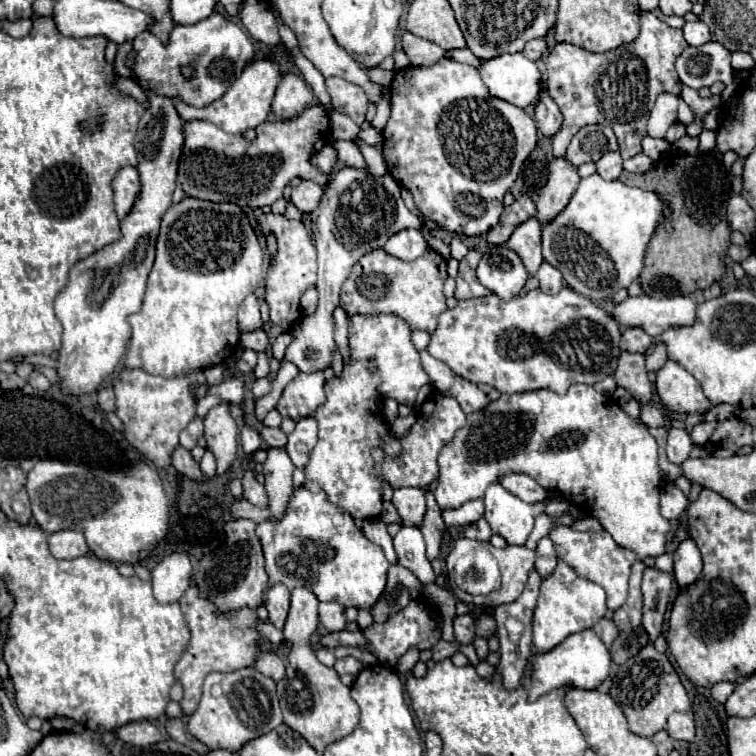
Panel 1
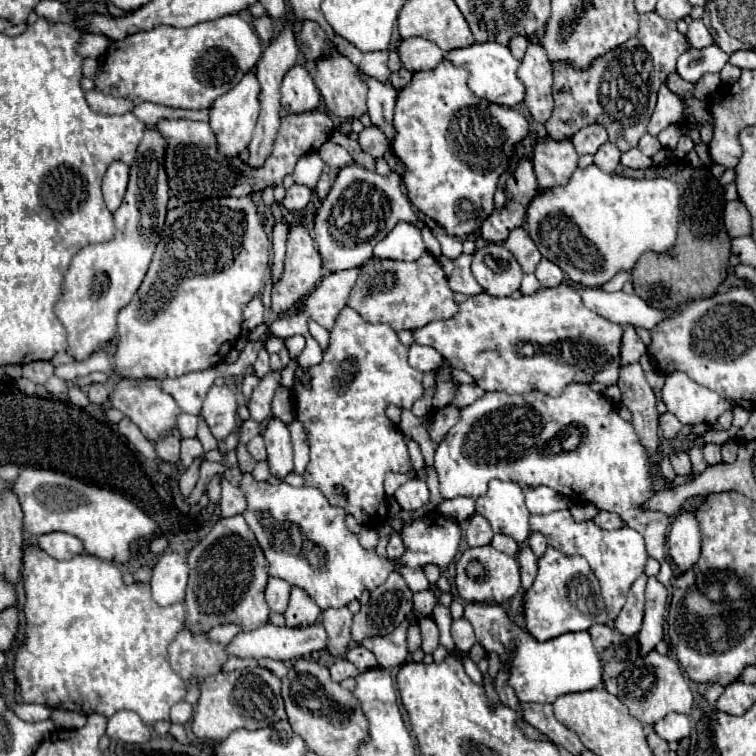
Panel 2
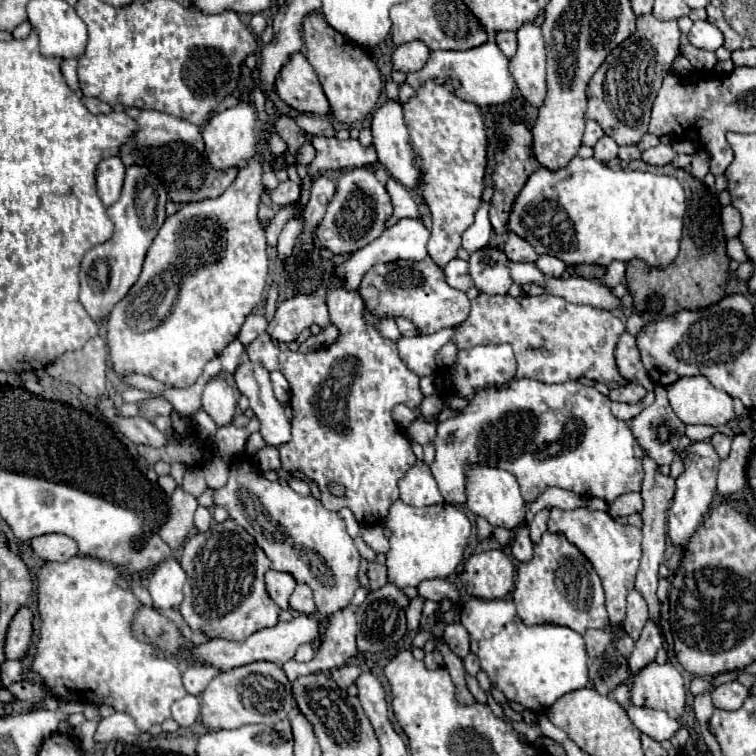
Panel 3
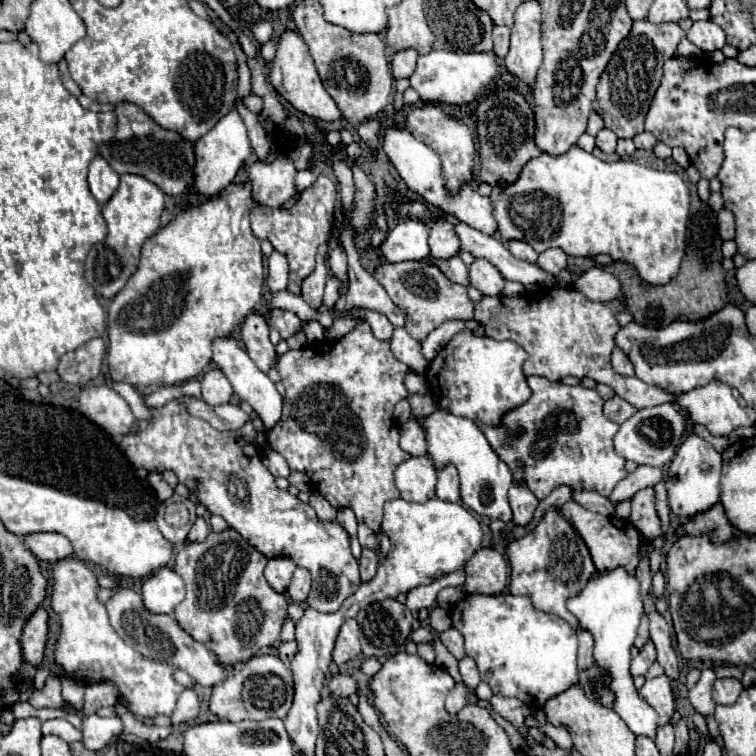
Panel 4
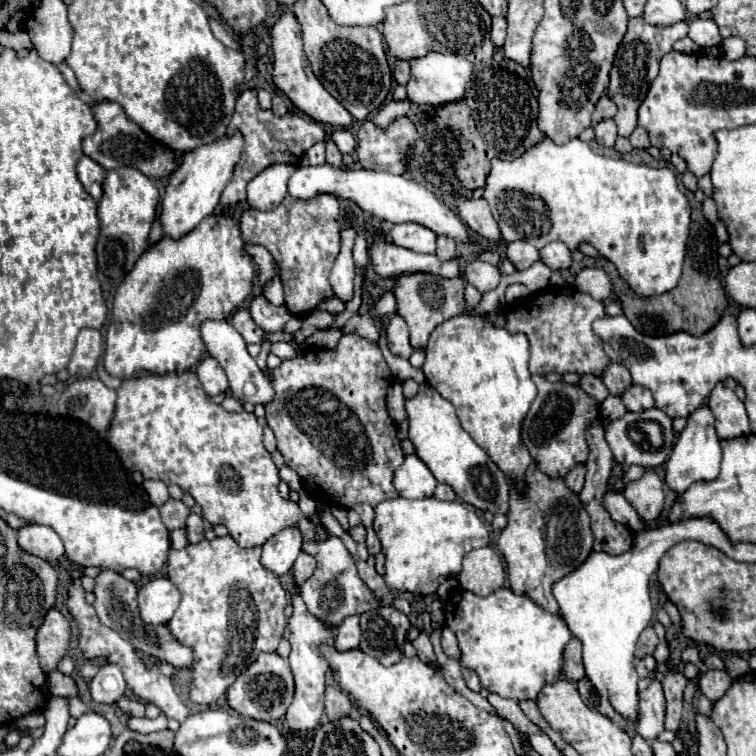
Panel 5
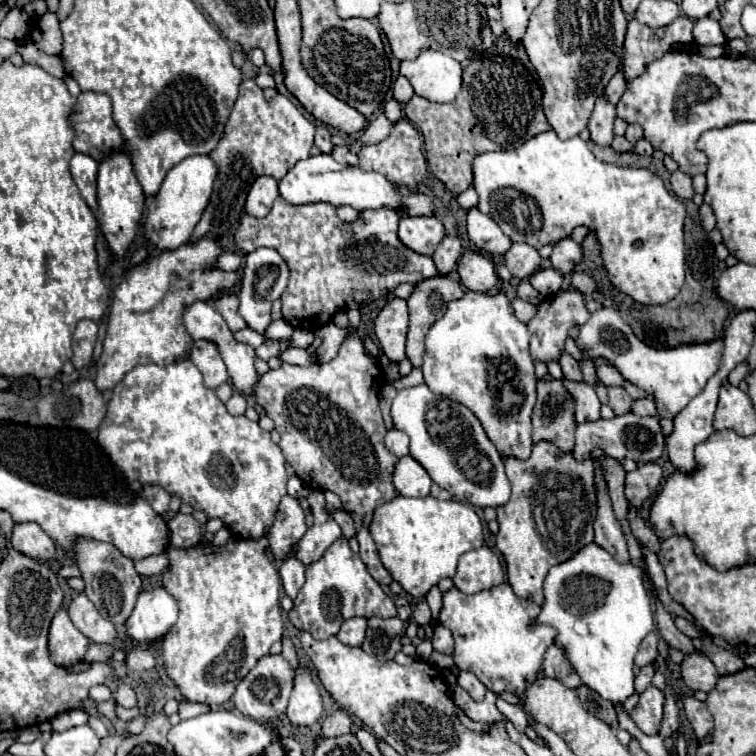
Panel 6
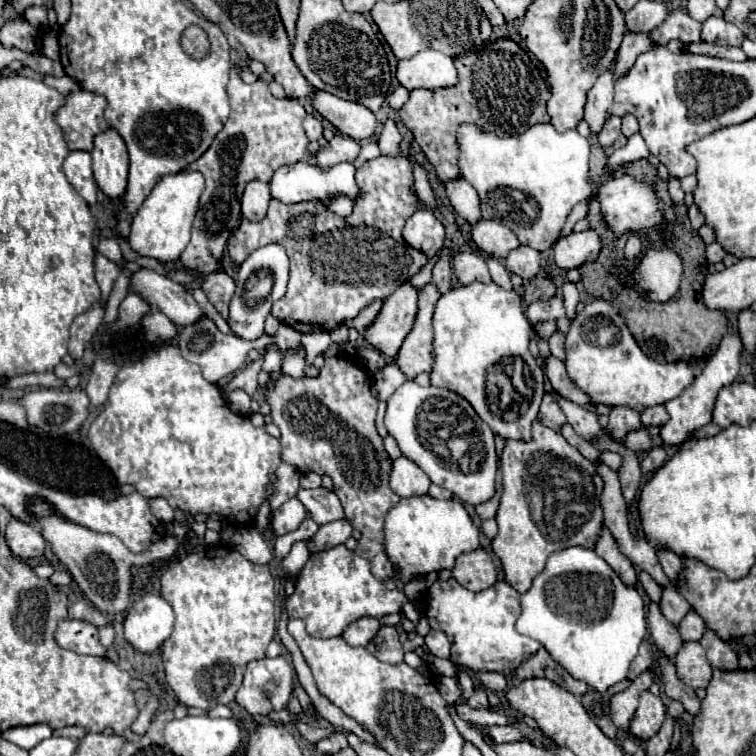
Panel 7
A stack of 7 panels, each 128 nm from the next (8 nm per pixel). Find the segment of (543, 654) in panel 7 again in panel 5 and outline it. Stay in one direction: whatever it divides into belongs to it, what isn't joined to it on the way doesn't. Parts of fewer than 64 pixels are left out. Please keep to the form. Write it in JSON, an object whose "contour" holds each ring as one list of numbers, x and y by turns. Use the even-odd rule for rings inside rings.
{"contour":[[572,638,564,650,564,678,580,680,584,676,586,672,582,664,582,642,578,638]]}

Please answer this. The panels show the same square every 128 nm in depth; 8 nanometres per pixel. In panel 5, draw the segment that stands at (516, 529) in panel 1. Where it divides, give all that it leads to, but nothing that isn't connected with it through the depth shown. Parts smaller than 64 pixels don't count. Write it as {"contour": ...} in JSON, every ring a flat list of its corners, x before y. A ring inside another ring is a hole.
{"contour":[[424,382,416,398,406,400,406,412,410,422,408,438,416,444,416,454,420,456,420,460,424,460,424,464,428,464,428,468,432,468,436,480,452,486,462,502,472,504,478,510,506,514,510,496,508,480,488,456,488,452,484,452,484,448,480,448,472,440,472,436,464,432,464,428,458,422,456,408]]}

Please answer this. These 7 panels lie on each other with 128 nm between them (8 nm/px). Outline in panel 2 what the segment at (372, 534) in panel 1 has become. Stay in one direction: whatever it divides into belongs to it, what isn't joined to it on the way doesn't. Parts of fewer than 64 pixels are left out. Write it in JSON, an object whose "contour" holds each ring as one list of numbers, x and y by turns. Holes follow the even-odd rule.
{"contour":[[390,560,390,562,394,566,394,570,398,570,404,576,404,580,412,588,412,592,420,592,420,590,428,588,428,580,426,580,426,576,424,576,424,572,420,568,406,568,398,560]]}

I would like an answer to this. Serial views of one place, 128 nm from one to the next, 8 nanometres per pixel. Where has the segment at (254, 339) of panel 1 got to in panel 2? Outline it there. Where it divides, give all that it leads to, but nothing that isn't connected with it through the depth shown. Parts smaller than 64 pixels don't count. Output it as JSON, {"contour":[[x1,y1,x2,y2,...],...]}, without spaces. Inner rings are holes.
{"contour":[[260,348,258,352,258,360,254,364,254,372,258,376,266,376,270,372,270,354,266,352,266,348]]}

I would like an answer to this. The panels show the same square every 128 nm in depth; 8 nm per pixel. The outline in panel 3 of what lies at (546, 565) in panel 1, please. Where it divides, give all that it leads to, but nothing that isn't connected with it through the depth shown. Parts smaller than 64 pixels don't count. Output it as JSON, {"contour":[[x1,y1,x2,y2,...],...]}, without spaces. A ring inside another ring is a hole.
{"contour":[[548,510,538,512,538,514,532,518,532,522,528,524,528,528,530,528,530,540,532,540,534,544,538,544,540,538,542,538,542,534,546,532,546,520,548,520]]}

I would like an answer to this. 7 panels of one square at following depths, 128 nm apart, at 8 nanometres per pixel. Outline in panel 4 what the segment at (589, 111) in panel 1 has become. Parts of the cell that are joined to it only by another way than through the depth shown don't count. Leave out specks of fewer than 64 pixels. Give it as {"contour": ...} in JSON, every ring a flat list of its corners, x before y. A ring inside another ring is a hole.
{"contour":[[638,20,634,22,630,34,618,44,600,76,596,100,592,102,592,108,602,116,604,126,618,138,634,138,636,134,644,132,644,118,660,86,664,60,676,56,676,46,684,36,686,32,676,22,652,24,650,20]]}

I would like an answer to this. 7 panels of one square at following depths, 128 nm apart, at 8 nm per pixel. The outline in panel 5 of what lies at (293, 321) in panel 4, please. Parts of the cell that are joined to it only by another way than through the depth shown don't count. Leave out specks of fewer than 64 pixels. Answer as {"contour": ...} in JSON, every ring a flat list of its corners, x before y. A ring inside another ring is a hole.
{"contour":[[258,296,250,304,250,314,254,322,264,330,264,332,280,332,284,324,290,320,290,312,286,306,274,306,266,298]]}

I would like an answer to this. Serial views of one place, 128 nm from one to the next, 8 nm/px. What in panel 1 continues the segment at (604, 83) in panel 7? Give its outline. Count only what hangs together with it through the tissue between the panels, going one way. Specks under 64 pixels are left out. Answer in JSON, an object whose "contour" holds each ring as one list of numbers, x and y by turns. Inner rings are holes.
{"contour":[[606,152,598,162,596,162,598,174,604,180,618,180,618,176,622,174,622,156,620,152]]}

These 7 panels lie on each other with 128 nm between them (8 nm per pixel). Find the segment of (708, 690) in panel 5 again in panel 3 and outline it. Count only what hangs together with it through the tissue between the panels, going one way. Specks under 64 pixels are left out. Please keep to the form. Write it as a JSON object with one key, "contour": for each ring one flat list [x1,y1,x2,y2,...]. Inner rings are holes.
{"contour":[[732,680,716,686,716,690,712,692,712,702,720,710,738,710,748,696,750,696,750,690,744,684]]}

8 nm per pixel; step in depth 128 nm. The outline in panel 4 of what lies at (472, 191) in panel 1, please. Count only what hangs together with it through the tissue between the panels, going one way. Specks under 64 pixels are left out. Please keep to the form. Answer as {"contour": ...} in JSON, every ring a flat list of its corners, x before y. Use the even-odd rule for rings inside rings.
{"contour":[[426,102,422,106,412,106,406,114,406,128,416,136,416,140,424,142,428,148,432,148,440,160,442,160,442,178,446,184,446,190,450,194,460,192,464,184,472,180,472,170,474,170,474,136,472,130,458,118,448,116,436,102],[442,214,430,226,428,242,430,242,430,256,438,260,448,260,456,256,460,250,460,238,456,236,454,224,446,220]]}

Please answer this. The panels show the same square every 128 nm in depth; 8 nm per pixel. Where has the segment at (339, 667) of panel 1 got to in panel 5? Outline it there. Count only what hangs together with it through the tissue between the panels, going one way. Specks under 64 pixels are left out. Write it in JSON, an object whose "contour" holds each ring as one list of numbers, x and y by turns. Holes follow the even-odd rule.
{"contour":[[326,686,326,714,330,720,336,720,340,716,348,716,352,708,348,692,344,692,340,686]]}

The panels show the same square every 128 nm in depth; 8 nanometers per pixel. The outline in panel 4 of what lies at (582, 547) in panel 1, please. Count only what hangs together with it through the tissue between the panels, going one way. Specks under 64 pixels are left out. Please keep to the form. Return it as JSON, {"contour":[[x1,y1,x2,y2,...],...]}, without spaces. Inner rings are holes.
{"contour":[[572,500,560,508,560,514,576,528,576,532,588,546,598,572,610,572,616,568,624,568,628,574,632,574,632,570,638,564,638,550,642,548,642,536,640,536,640,532,636,532,636,528,632,528,632,524,628,524,622,518,600,516,596,512,588,512,586,508,580,508]]}

